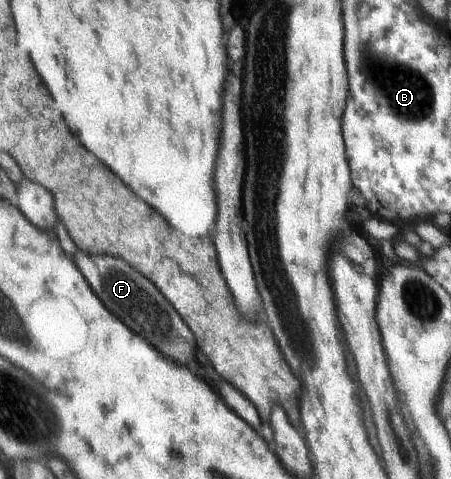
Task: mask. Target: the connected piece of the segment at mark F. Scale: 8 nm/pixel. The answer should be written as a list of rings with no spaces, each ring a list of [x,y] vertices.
[[[78,251],[74,254],[73,261],[90,285],[92,292],[108,310],[112,310],[122,322],[126,322],[130,330],[150,340],[150,344],[158,352],[164,352],[166,358],[176,360],[180,364],[188,364],[197,342],[194,342],[192,332],[182,322],[178,312],[172,308],[170,302],[160,294],[160,290],[148,278],[144,278],[136,268],[126,264],[124,260],[106,256],[106,254],[91,255]]]

